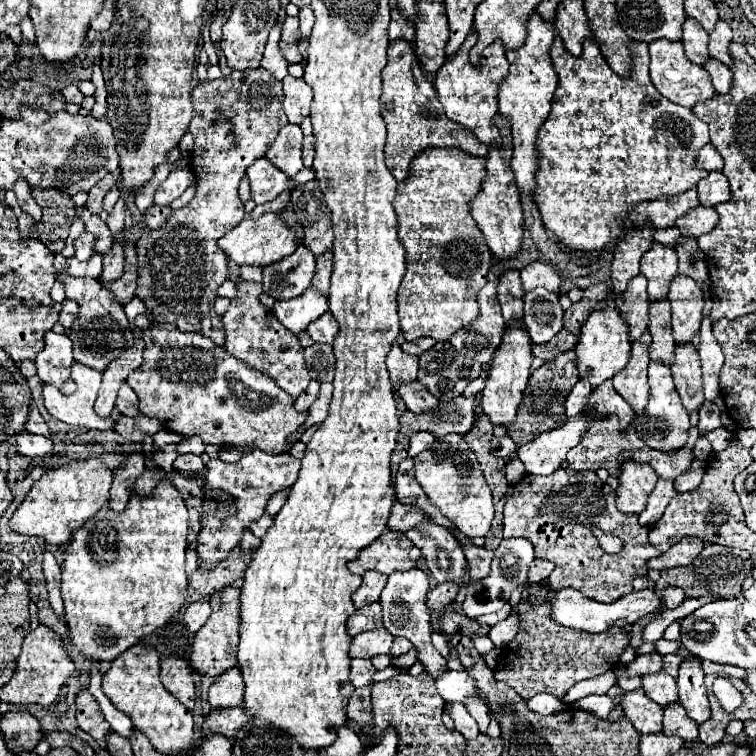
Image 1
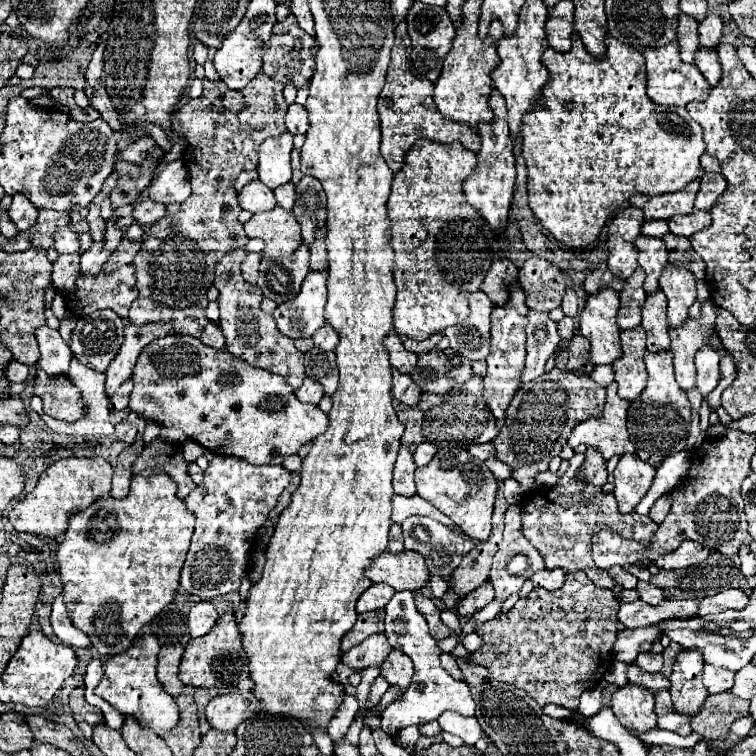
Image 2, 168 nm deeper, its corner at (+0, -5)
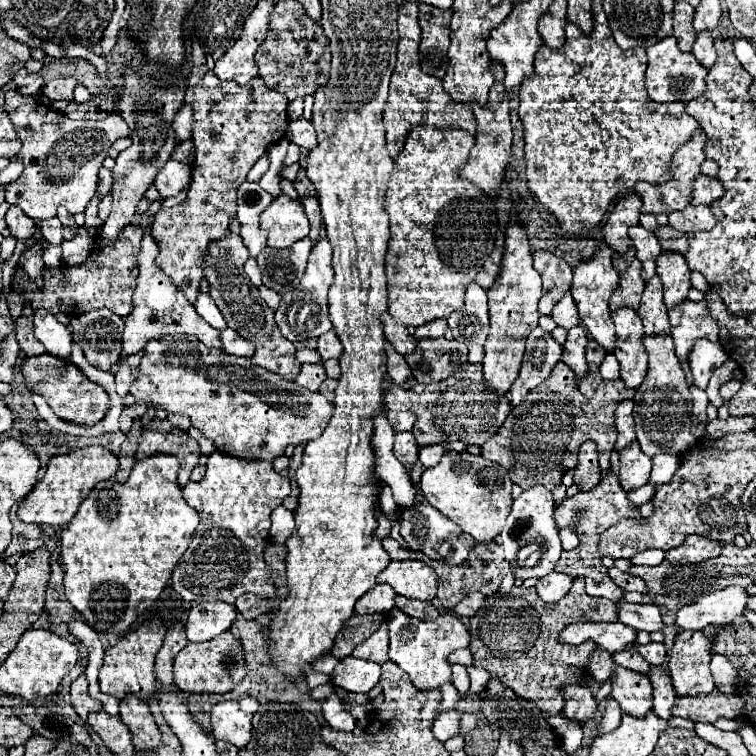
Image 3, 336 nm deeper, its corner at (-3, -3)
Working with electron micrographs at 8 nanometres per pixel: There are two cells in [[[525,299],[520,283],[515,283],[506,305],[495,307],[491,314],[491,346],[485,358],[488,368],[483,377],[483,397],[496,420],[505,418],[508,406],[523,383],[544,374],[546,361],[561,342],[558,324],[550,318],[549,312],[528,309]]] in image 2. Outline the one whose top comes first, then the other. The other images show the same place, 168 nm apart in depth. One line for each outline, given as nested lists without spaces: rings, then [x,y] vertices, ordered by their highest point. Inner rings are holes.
[[[520,283],[513,285],[510,298],[504,307],[495,307],[491,314],[491,346],[488,356],[486,376],[483,377],[483,397],[486,405],[496,420],[505,418],[506,410],[512,403],[516,391],[523,385],[522,372],[525,367],[527,336],[528,306],[526,295],[520,287]]]
[[[530,308],[527,312],[527,336],[525,367],[521,381],[530,382],[544,374],[545,364],[554,351],[559,349],[561,337],[558,335],[558,326],[549,316],[549,312],[539,312]]]

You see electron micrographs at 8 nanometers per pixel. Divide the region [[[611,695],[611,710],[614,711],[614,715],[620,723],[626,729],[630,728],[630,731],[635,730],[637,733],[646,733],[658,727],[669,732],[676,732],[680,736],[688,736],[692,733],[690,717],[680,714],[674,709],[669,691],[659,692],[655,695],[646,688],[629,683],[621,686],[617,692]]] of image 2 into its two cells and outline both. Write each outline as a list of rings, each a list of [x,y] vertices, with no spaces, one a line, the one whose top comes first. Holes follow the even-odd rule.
[[[629,683],[611,695],[611,710],[626,729],[646,733],[657,727],[654,693]]]
[[[669,691],[659,692],[655,695],[655,711],[658,728],[676,732],[680,736],[688,736],[692,733],[690,717],[680,714],[680,712],[674,709]]]

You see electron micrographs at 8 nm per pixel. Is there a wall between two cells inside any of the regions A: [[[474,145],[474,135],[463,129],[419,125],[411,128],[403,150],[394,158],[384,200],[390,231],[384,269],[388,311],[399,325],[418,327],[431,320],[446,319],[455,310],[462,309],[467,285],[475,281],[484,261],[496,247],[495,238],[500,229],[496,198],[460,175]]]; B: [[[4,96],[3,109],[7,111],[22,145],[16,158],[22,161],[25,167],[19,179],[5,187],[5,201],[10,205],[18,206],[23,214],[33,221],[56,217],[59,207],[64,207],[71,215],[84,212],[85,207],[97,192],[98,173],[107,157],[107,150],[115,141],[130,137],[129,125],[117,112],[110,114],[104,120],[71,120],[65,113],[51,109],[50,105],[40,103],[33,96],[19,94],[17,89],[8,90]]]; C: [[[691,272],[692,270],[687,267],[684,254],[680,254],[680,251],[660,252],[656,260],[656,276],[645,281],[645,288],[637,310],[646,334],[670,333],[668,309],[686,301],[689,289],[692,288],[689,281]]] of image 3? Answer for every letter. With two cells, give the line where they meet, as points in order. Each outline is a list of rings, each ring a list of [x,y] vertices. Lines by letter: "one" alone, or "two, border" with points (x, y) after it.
A: one
B: one
C: two, border (656, 274), (661, 282), (663, 302), (667, 309)

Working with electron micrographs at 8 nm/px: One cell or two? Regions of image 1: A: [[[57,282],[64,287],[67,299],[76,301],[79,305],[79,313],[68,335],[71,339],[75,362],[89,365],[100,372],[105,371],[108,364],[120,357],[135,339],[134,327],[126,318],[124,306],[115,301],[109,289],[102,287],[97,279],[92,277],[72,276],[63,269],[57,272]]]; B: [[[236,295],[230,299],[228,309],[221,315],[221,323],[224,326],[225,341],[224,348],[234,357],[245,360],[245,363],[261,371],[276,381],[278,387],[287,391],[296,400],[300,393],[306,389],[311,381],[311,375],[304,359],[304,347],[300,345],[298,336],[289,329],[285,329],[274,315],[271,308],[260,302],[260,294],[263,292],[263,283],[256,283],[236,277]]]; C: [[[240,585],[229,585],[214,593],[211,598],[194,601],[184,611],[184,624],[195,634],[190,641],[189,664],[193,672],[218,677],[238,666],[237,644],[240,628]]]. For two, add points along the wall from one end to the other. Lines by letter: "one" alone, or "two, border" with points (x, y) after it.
A: one
B: one
C: two, border (210, 598), (209, 616), (194, 633)

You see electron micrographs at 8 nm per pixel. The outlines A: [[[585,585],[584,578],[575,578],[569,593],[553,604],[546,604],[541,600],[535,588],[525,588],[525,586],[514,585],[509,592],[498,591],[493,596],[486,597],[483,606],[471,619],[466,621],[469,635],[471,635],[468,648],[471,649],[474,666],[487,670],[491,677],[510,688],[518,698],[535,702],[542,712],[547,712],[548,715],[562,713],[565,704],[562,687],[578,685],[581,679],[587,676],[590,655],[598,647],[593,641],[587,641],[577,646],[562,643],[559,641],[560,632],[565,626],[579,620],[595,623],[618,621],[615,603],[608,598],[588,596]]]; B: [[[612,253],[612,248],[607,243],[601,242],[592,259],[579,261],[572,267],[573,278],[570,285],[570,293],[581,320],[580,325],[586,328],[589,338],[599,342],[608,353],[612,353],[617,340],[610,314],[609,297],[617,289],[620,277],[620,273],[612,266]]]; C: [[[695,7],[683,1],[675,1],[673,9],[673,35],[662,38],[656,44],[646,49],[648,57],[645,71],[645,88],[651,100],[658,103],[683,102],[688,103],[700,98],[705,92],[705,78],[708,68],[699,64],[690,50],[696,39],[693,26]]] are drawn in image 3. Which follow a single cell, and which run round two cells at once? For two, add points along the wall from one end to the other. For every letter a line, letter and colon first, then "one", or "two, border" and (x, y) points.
A: one
B: one
C: two, border (673, 34), (676, 45), (683, 51), (689, 51)

